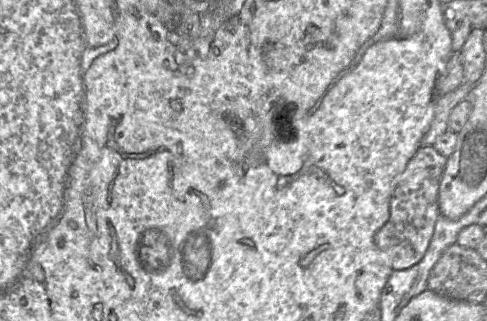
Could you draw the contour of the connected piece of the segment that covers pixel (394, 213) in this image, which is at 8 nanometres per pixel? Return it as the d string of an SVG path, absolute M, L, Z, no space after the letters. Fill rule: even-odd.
M433 145L420 146L404 171L393 181L388 221L375 233L374 241L393 270L417 264L425 255L440 214L438 191L447 158Z

